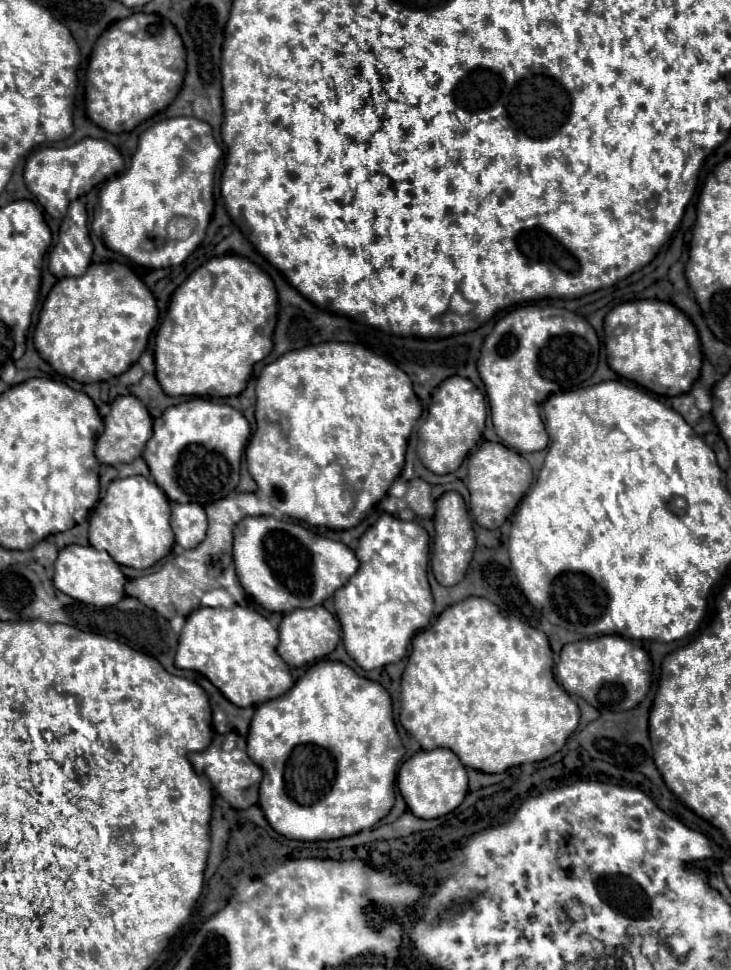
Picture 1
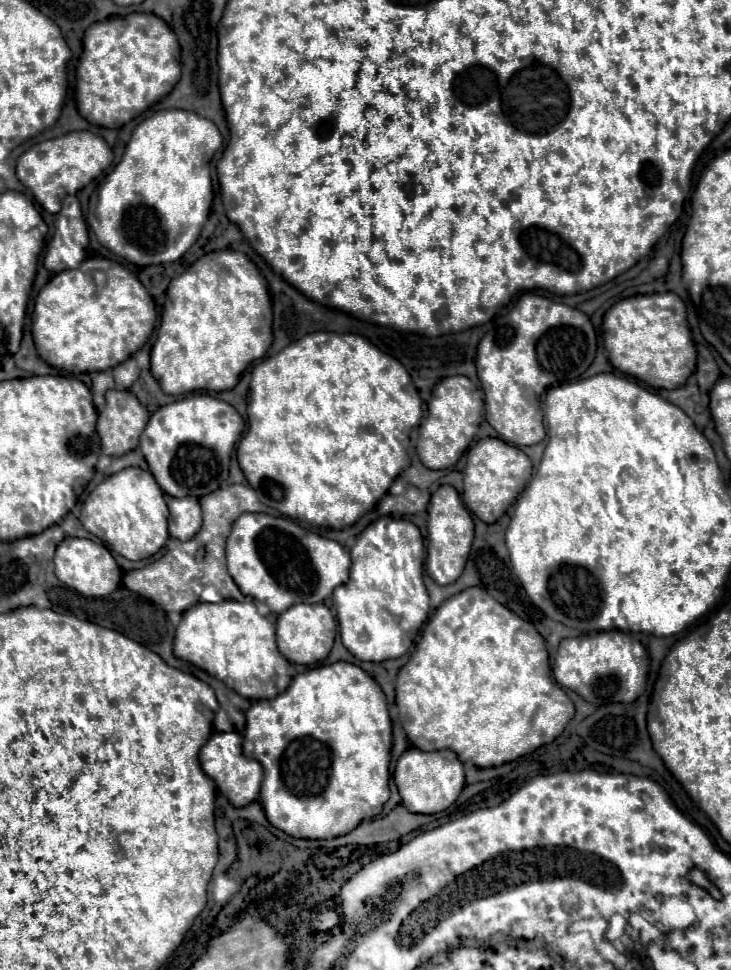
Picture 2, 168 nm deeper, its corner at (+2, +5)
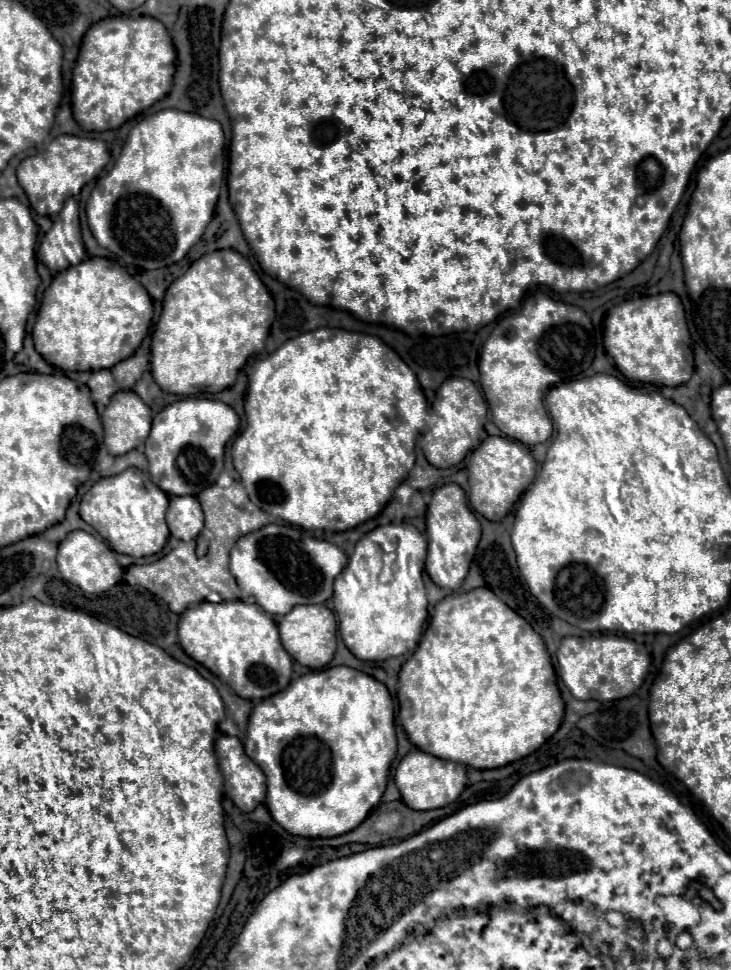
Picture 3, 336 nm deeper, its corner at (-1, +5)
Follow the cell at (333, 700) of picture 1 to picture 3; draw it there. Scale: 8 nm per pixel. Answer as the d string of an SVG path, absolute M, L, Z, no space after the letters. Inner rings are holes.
M332 666L332 668L324 668L324 670L316 670L316 672L308 672L304 676L300 676L298 680L290 682L290 686L270 698L264 698L260 704L254 706L252 714L250 714L248 722L248 732L243 742L244 750L254 762L258 762L258 766L264 770L266 774L266 806L272 814L272 818L292 836L302 836L302 838L334 838L340 834L346 834L350 830L354 830L356 826L360 826L364 822L364 818L370 814L370 810L380 802L386 784L388 784L388 772L390 772L390 764L396 756L396 730L394 730L394 704L392 698L386 690L386 686L382 682L378 682L376 678L348 668L348 666Z

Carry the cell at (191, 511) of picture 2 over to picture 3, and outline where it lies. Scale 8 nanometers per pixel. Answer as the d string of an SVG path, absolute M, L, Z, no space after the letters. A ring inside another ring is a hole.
M170 496L166 514L170 534L180 540L192 540L204 528L204 514L196 496Z

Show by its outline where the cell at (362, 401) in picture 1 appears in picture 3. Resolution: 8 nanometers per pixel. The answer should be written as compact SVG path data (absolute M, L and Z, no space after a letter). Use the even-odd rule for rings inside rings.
M318 328L318 330L300 334L288 342L284 342L268 358L254 362L244 410L246 410L248 426L232 444L232 462L234 462L236 472L242 478L242 484L246 488L252 504L256 504L264 512L268 512L276 518L282 518L294 526L300 526L304 530L344 532L344 530L350 530L358 524L374 518L388 504L388 500L392 498L398 484L402 484L406 480L408 472L414 466L414 444L420 434L420 428L424 426L424 416L428 412L428 404L426 404L424 392L416 380L416 374L380 338L370 336L370 334L340 330L340 328Z

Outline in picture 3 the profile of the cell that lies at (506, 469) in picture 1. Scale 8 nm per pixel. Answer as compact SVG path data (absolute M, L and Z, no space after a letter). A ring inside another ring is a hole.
M488 436L468 460L468 482L470 482L470 504L488 520L502 520L516 500L524 494L536 476L536 462L530 450L521 442L502 436Z

